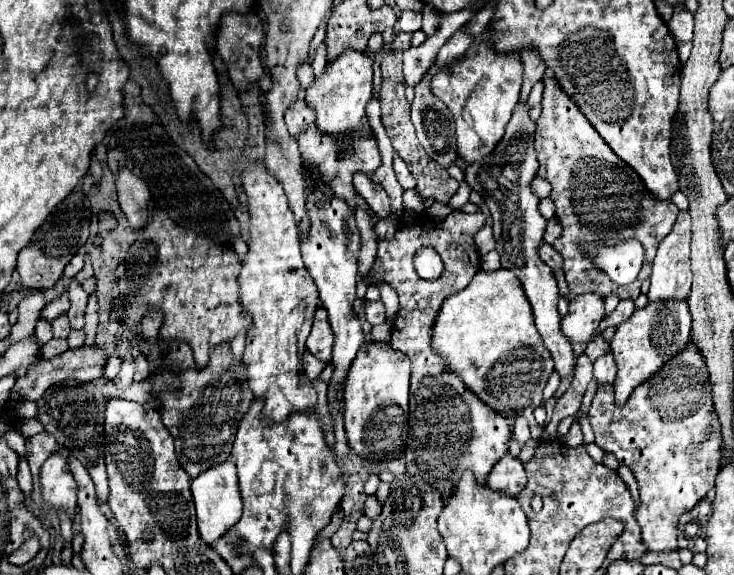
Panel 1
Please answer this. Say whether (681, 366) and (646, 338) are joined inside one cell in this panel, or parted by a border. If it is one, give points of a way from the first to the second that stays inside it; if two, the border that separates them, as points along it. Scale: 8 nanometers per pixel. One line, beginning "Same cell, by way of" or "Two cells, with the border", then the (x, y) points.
Two cells, with the border (652, 378), (658, 371), (662, 370), (662, 367), (666, 366), (669, 360), (675, 359), (681, 354), (688, 346), (688, 343), (691, 342)

